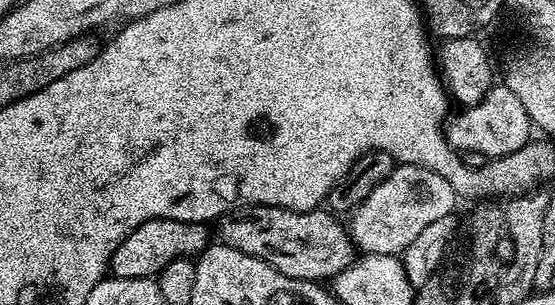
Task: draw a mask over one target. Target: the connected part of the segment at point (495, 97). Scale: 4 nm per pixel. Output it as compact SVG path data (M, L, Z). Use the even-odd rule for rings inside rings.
M493 85L480 98L479 103L465 106L454 115L447 120L446 134L449 143L460 153L472 152L477 157L497 159L510 153L518 153L518 149L534 139L534 126L526 113L525 105L505 85Z

